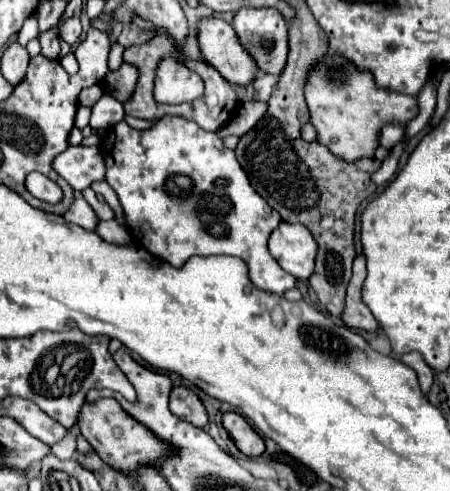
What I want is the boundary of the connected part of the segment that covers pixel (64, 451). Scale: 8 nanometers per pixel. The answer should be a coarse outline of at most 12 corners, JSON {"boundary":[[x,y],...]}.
{"boundary":[[74,424],[66,438],[52,446],[52,454],[62,460],[74,458],[76,454],[76,434]]}

